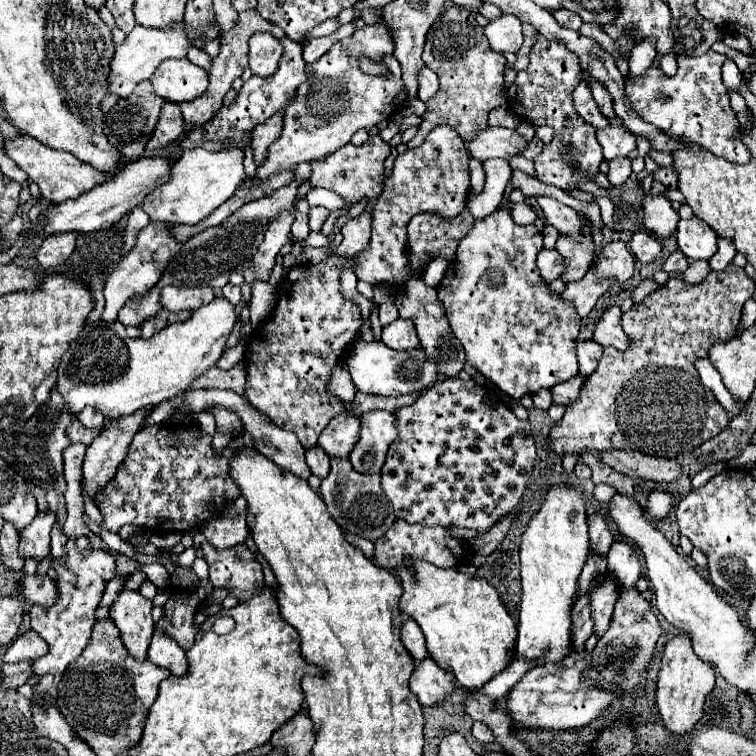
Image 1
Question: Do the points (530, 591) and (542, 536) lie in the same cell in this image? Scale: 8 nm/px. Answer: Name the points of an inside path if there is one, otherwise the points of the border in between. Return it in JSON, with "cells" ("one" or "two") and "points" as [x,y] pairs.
{"cells":"one","points":[[541,567]]}

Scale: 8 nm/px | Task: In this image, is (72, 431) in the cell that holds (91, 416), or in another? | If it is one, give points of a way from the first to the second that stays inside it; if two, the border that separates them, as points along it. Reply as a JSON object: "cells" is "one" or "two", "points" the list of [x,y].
{"cells":"two","points":[[76,418],[86,428],[103,428]]}

